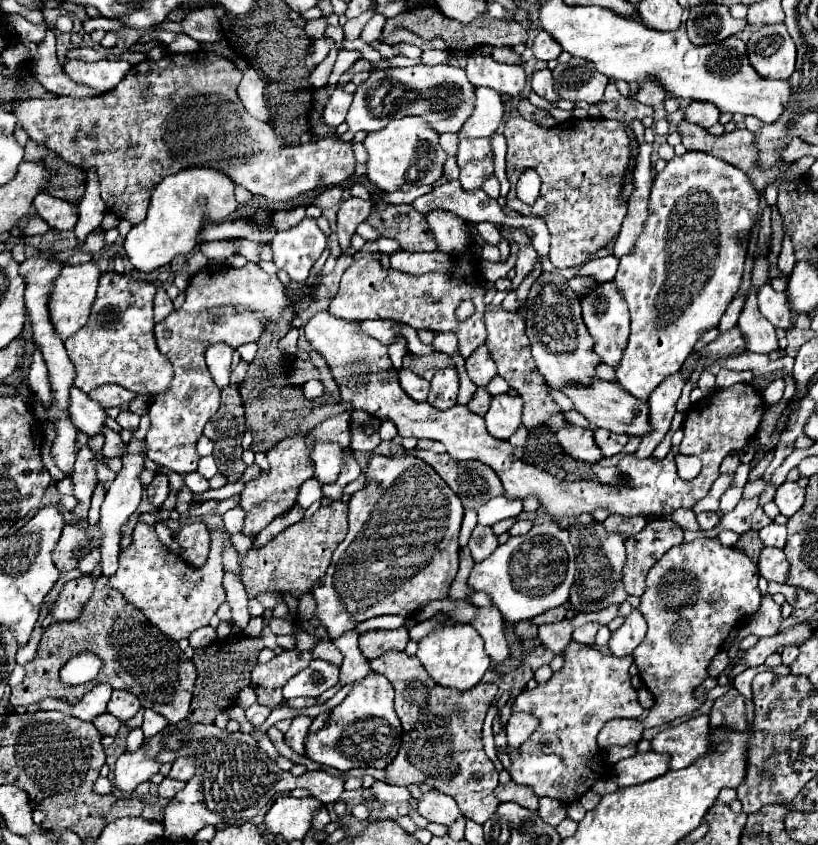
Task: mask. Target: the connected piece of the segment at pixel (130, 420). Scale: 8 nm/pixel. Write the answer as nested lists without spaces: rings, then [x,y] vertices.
[[[123,410],[123,412],[117,416],[117,424],[119,424],[121,428],[133,432],[133,430],[139,428],[139,416],[133,414],[133,412],[129,412],[129,410]]]

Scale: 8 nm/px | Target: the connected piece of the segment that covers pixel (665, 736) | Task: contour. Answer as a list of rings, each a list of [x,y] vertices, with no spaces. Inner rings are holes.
[[[693,716],[679,726],[671,726],[651,740],[651,750],[659,754],[669,754],[669,770],[681,770],[693,764],[699,756],[709,750],[709,718]]]

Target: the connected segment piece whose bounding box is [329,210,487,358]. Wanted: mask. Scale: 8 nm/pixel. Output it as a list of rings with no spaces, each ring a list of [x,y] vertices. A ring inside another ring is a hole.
[[[431,210],[427,216],[429,228],[433,230],[435,236],[435,244],[437,244],[437,252],[449,254],[453,256],[453,270],[443,274],[443,272],[429,272],[429,274],[407,274],[407,272],[399,272],[393,268],[383,268],[379,260],[375,258],[359,258],[357,262],[353,262],[339,284],[339,292],[337,296],[331,300],[329,312],[335,318],[345,318],[345,320],[395,320],[401,324],[409,324],[415,330],[433,330],[433,332],[455,332],[459,336],[459,354],[463,358],[469,358],[471,352],[485,342],[485,304],[483,304],[483,296],[487,292],[487,288],[483,286],[483,274],[481,274],[481,260],[475,260],[475,254],[471,252],[471,244],[473,238],[467,234],[467,222],[463,218],[457,218],[457,214],[449,214],[447,210]],[[463,300],[471,300],[475,304],[475,314],[471,318],[467,318],[465,322],[457,322],[455,320],[455,308],[459,306],[459,302]]]

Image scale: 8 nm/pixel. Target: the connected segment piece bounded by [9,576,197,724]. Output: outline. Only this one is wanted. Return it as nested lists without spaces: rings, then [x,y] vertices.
[[[105,576],[95,580],[93,596],[89,598],[89,604],[85,604],[81,618],[71,622],[55,622],[43,632],[35,658],[25,666],[25,680],[11,690],[11,704],[29,706],[45,696],[67,698],[71,702],[79,700],[89,690],[89,686],[63,686],[59,682],[59,670],[81,650],[93,650],[105,662],[101,674],[97,676],[97,684],[109,682],[117,690],[137,694],[143,708],[151,708],[163,714],[169,724],[185,720],[197,678],[193,662],[187,660],[177,642],[161,634],[137,608],[127,604],[121,592],[109,586]]]

